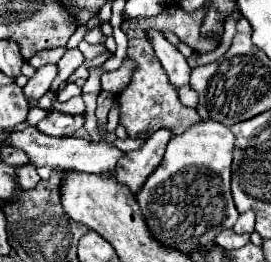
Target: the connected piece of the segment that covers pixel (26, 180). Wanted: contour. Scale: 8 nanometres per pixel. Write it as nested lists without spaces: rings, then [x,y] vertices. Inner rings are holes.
[[[33,165],[17,167],[17,177],[19,177],[19,183],[21,183],[23,189],[33,189],[33,187],[37,187],[37,183],[41,181],[41,177],[37,175],[37,171],[35,171]]]

